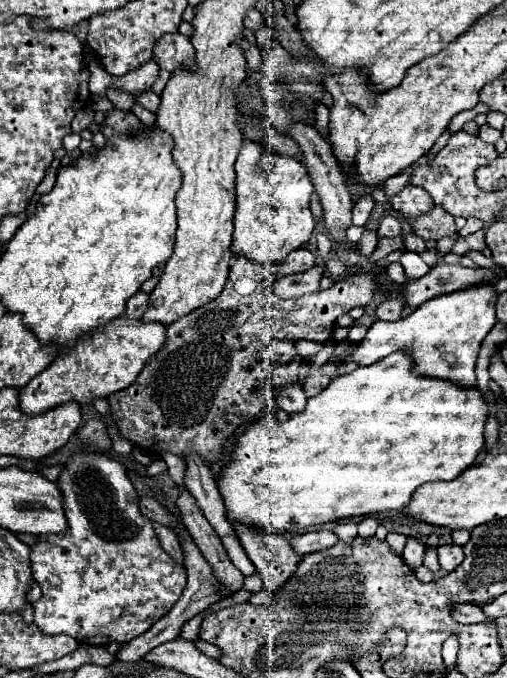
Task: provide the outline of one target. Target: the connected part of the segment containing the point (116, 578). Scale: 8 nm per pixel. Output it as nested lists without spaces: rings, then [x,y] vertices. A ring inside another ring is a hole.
[[[84,453],[84,455],[74,455],[70,461],[68,461],[68,465],[66,465],[66,469],[62,471],[62,475],[60,475],[60,479],[58,479],[58,485],[62,485],[62,493],[64,493],[64,507],[66,507],[66,519],[68,519],[68,531],[66,531],[66,535],[42,535],[40,537],[40,541],[38,541],[38,545],[34,545],[32,547],[32,551],[34,551],[34,555],[32,555],[32,575],[36,577],[36,581],[38,581],[38,585],[40,585],[40,589],[42,589],[42,599],[40,601],[36,601],[32,607],[34,607],[34,623],[38,625],[38,629],[42,631],[42,633],[46,633],[46,635],[60,635],[60,633],[64,633],[64,635],[70,635],[70,637],[74,637],[74,639],[78,639],[80,643],[84,643],[84,645],[108,645],[108,643],[114,643],[114,641],[130,641],[130,639],[134,639],[134,637],[138,637],[138,635],[142,635],[144,631],[148,631],[162,615],[166,615],[168,611],[170,611],[170,607],[178,601],[178,597],[182,595],[182,592],[186,586],[187,582],[187,573],[183,566],[178,565],[178,563],[174,563],[174,560],[164,549],[162,549],[162,545],[160,545],[160,541],[158,541],[158,535],[156,535],[156,531],[154,531],[154,527],[152,527],[152,521],[140,511],[140,497],[138,497],[138,493],[136,493],[136,489],[134,489],[134,485],[130,483],[130,479],[128,479],[128,475],[126,475],[126,469],[118,463],[118,461],[114,461],[114,459],[110,459],[110,457],[106,457],[106,455],[100,455],[100,453]]]

